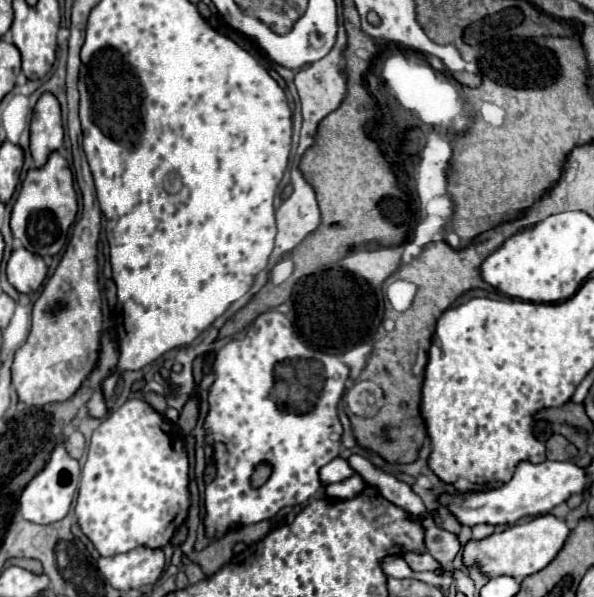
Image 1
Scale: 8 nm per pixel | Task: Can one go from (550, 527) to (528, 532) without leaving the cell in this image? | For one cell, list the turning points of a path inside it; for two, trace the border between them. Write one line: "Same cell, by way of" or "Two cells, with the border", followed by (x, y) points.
Same cell, by way of (539, 528)

